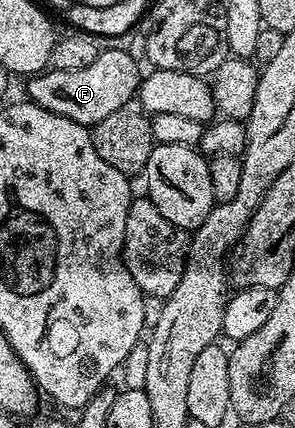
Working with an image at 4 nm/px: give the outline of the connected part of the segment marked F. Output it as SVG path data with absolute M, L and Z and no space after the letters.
M124 48L101 49L98 60L86 68L70 72L51 68L27 79L27 101L40 105L50 112L58 113L82 126L95 128L102 120L119 115L128 101L137 97L142 81L141 63L129 56Z

